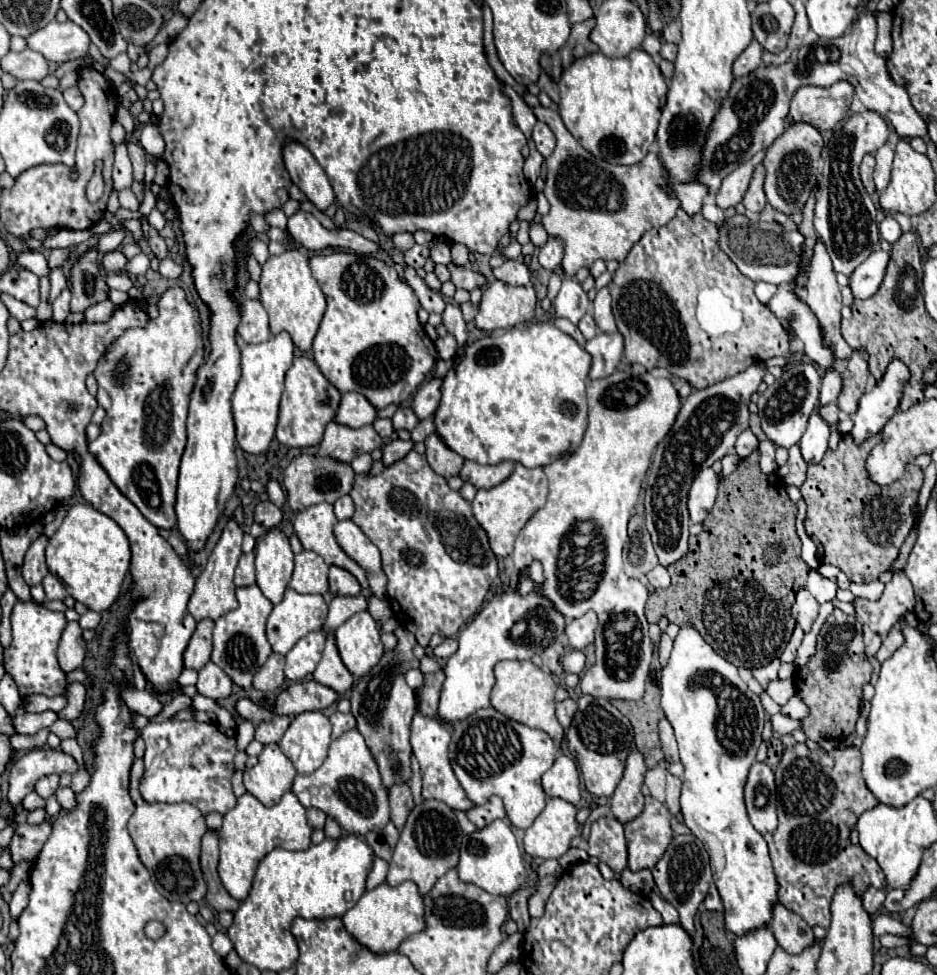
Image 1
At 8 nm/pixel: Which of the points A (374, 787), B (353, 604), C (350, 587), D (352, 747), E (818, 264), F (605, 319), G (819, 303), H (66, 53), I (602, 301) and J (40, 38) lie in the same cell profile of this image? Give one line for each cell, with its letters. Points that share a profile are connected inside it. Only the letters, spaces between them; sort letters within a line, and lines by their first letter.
A D
B
C
E G
F I
H J

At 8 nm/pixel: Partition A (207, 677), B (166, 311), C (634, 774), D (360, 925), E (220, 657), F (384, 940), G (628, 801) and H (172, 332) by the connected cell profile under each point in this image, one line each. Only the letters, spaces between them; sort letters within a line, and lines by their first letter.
A
B H
C G
D F
E

